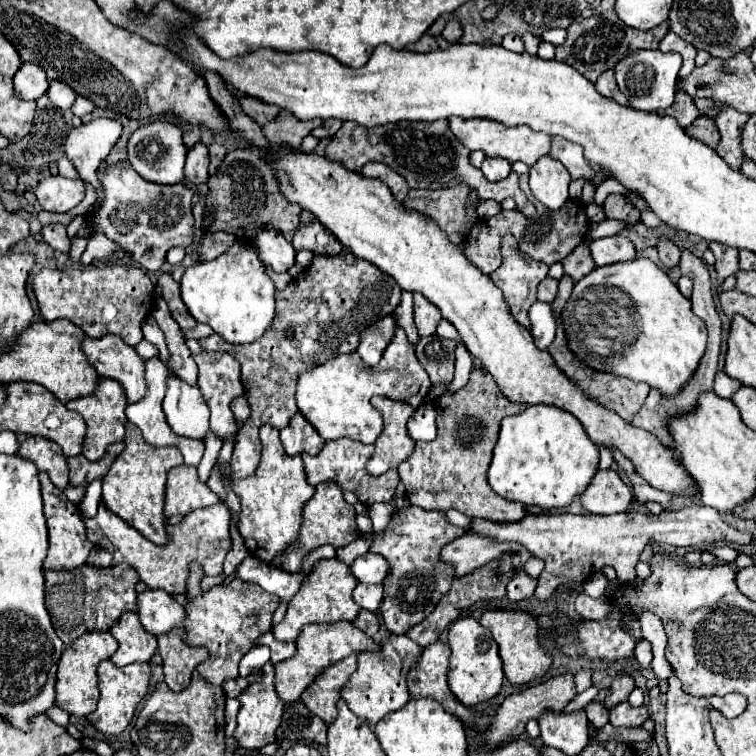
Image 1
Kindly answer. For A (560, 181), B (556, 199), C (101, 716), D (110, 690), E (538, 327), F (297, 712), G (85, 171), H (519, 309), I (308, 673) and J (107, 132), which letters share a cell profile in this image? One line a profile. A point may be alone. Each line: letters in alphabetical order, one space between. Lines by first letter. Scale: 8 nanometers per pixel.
A B
C D
E
F
G J
H
I

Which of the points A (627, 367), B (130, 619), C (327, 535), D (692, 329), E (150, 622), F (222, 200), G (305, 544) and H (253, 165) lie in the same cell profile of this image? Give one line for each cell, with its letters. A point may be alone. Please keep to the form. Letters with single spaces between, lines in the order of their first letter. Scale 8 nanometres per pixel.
A D
B
C G
E
F H

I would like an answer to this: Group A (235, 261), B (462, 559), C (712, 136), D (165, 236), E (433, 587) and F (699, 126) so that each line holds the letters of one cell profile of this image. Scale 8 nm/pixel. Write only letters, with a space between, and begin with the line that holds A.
A
B
C F
D
E

